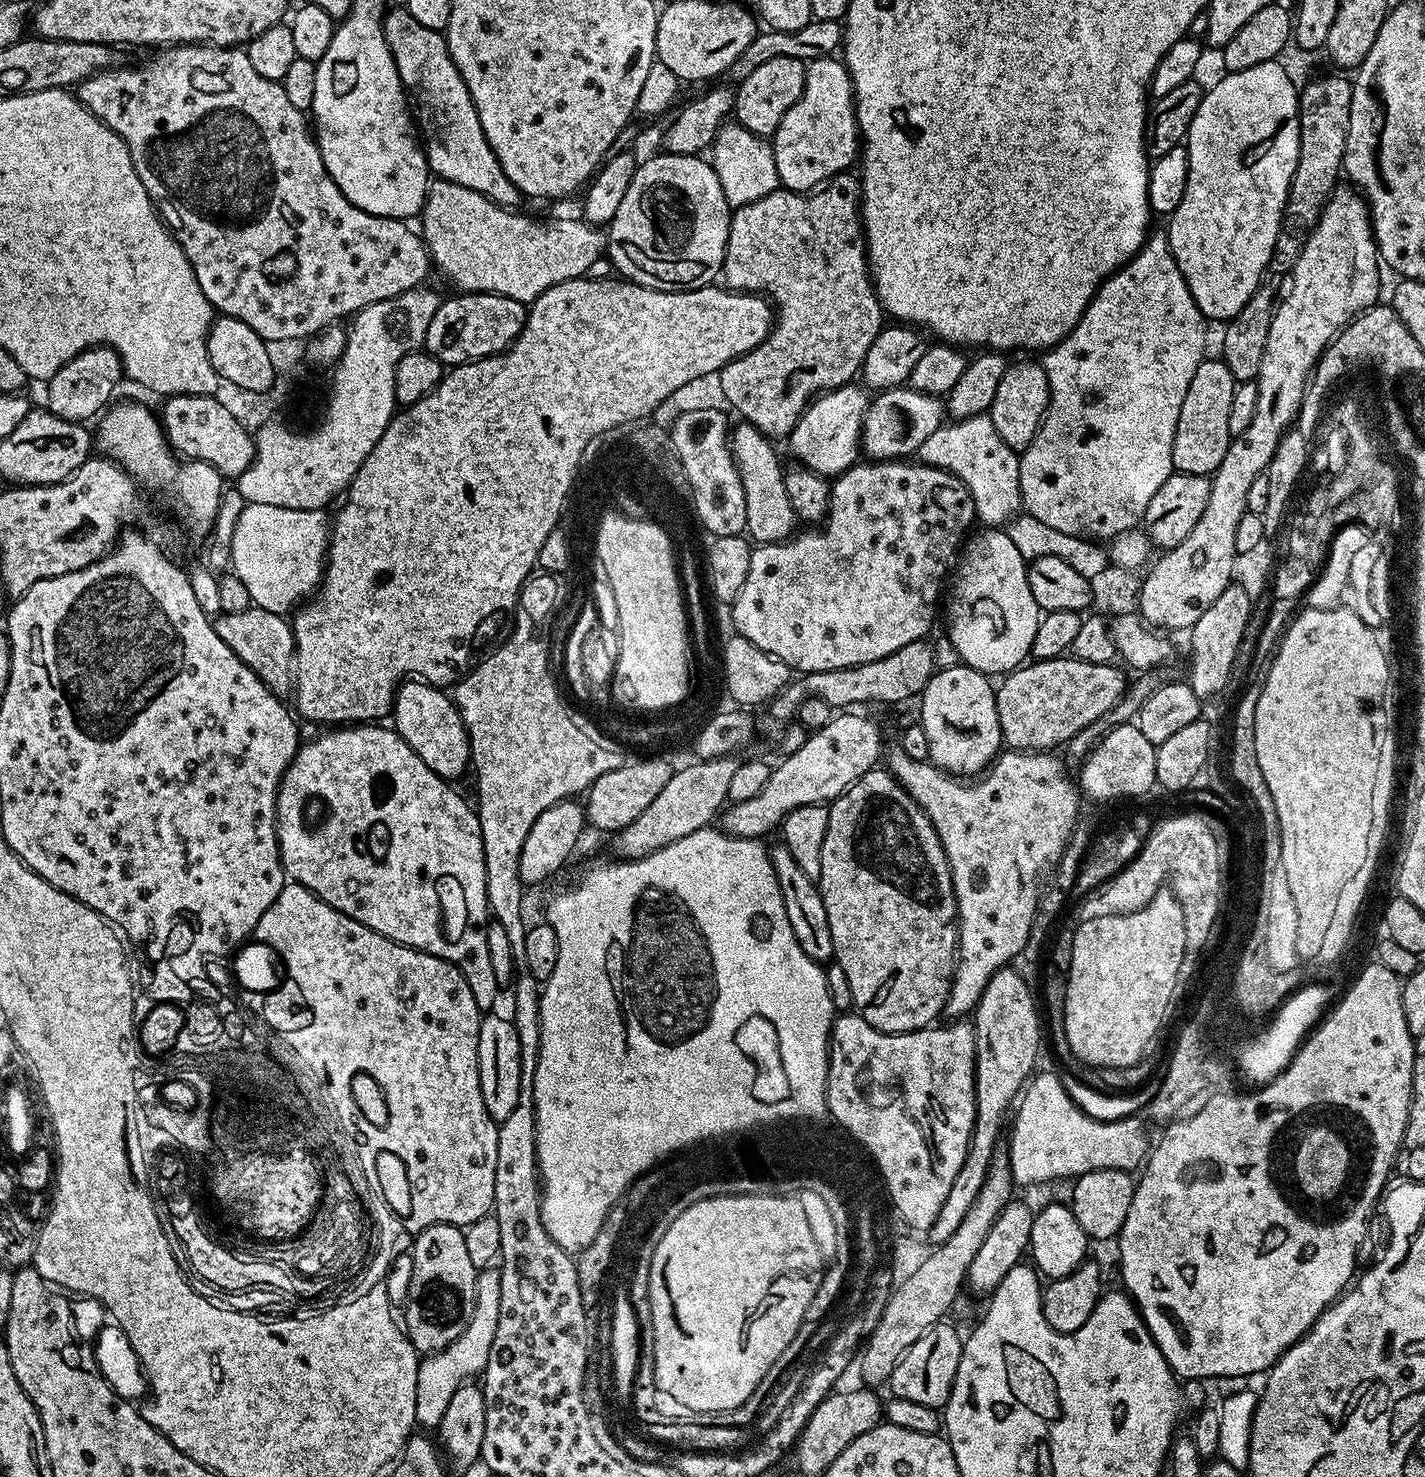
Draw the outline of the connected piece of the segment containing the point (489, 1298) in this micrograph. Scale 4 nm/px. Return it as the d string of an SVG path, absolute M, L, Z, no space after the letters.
M481 1271L476 1277L476 1305L474 1306L474 1318L470 1318L470 1326L466 1326L466 1330L462 1330L462 1334L450 1347L425 1355L420 1360L418 1386L416 1387L417 1425L425 1424L426 1427L435 1429L440 1423L454 1390L458 1390L458 1386L469 1378L479 1377L483 1373L490 1354L490 1346L494 1342L499 1305L499 1271Z

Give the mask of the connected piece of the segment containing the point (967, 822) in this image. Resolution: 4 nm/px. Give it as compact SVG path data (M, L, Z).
M900 746L889 747L886 752L886 768L891 772L892 777L910 794L910 798L914 798L914 802L919 808L925 812L930 818L930 822L934 826L934 830L938 834L938 838L942 842L942 846L946 850L946 858L950 866L950 874L954 882L954 894L956 895L956 919L960 926L960 942L958 945L958 955L956 958L956 973L952 976L952 985L950 986L950 994L948 1001L944 1003L944 1012L952 1015L952 1018L964 1018L969 1014L975 1013L978 1002L982 998L982 994L986 990L986 986L990 982L990 978L1001 968L1011 965L1013 961L1019 957L1020 952L1026 946L1026 942L1030 938L1030 930L1032 929L1032 920L1036 917L1036 905L1038 903L1038 893L1040 888L1040 875L1060 862L1060 857L1067 847L1068 841L1072 836L1073 828L1076 825L1078 817L1081 815L1080 800L1081 793L1078 791L1077 785L1068 777L1068 772L1064 769L1062 761L1056 757L1051 751L1047 752L1017 752L1015 750L1004 750L997 755L992 761L990 767L979 778L964 779L959 776L950 776L940 771L935 764L924 761L915 761L906 754L905 750Z

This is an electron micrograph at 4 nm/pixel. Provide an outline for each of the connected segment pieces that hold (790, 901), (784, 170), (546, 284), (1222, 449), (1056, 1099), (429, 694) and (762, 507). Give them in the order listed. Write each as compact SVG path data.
M776 842L768 848L768 857L774 866L774 874L778 878L778 886L782 890L782 906L786 906L786 918L790 918L790 930L794 930L794 938L798 938L798 946L815 960L817 964L824 966L834 957L834 937L830 935L830 917L826 914L826 902L822 902L820 885L810 875L802 871L794 854L783 842Z
M835 55L823 56L822 58L814 58L807 61L804 70L804 89L798 98L798 102L794 102L794 106L790 106L790 110L786 110L786 114L782 114L782 122L778 122L778 130L770 138L772 145L772 153L774 154L774 166L778 170L778 178L781 185L787 188L789 192L809 193L819 189L821 186L827 185L828 181L834 176L840 175L841 172L847 172L857 163L858 153L861 151L860 127L856 124L856 95L852 89L852 79L848 73L848 67L844 65L843 59L837 58Z
M439 178L431 181L428 196L424 200L423 220L424 247L428 250L431 263L435 267L437 264L441 274L456 287L453 289L461 293L493 292L496 296L514 298L525 306L551 293L555 284L567 285L579 281L576 280L579 276L587 277L590 265L598 262L598 258L606 252L605 233L595 224L585 224L580 218L539 224L528 216L519 216L511 207L487 200L474 190L466 190L466 186L451 184L449 180Z
M1205 358L1198 370L1194 370L1194 378L1190 378L1190 387L1178 414L1178 426L1174 430L1172 467L1176 472L1208 476L1218 470L1234 439L1230 434L1230 406L1234 402L1237 383L1234 374L1230 374L1230 368L1220 358Z
M1039 1072L1023 1089L1010 1124L1012 1141L1006 1155L1017 1185L1046 1182L1050 1178L1075 1178L1090 1170L1132 1172L1147 1161L1150 1140L1148 1144L1148 1132L1139 1115L1116 1121L1095 1120L1071 1100L1056 1072Z
M419 678L405 679L397 687L391 715L396 716L396 721L394 721L396 731L414 750L414 754L418 754L422 758L422 762L426 762L426 766L430 766L430 770L434 770L434 774L438 774L443 780L456 782L464 771L469 771L472 745L468 743L468 732L464 728L460 709L456 707L453 697L449 693L447 696L444 692L447 691L443 687L427 683Z
M740 422L731 429L730 447L738 474L742 478L742 490L746 494L746 522L754 535L764 535L779 542L793 535L794 517L790 498L786 498L785 469L772 449L773 441L765 436L755 423Z

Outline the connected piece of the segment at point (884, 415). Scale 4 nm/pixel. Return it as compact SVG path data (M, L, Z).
M916 386L887 388L868 407L868 413L864 416L864 429L860 431L860 447L863 455L872 462L908 460L917 455L919 447L945 420L946 404L939 395Z

